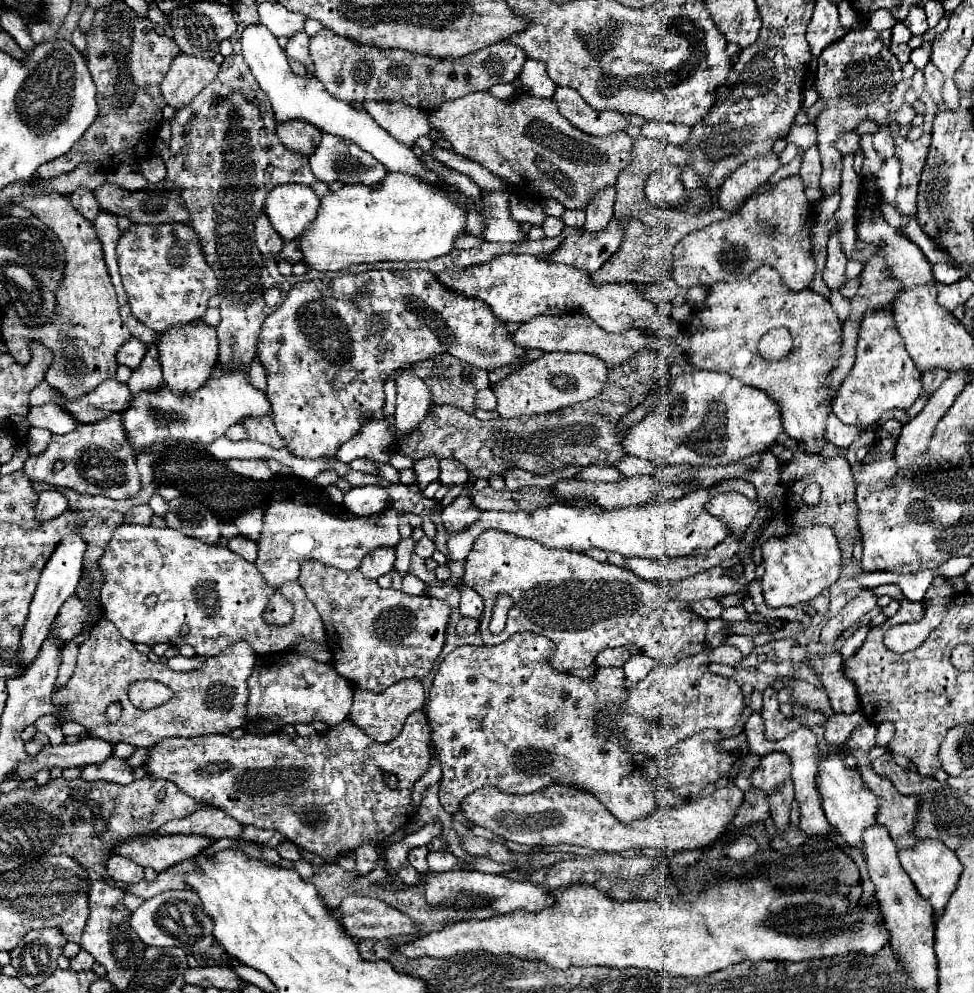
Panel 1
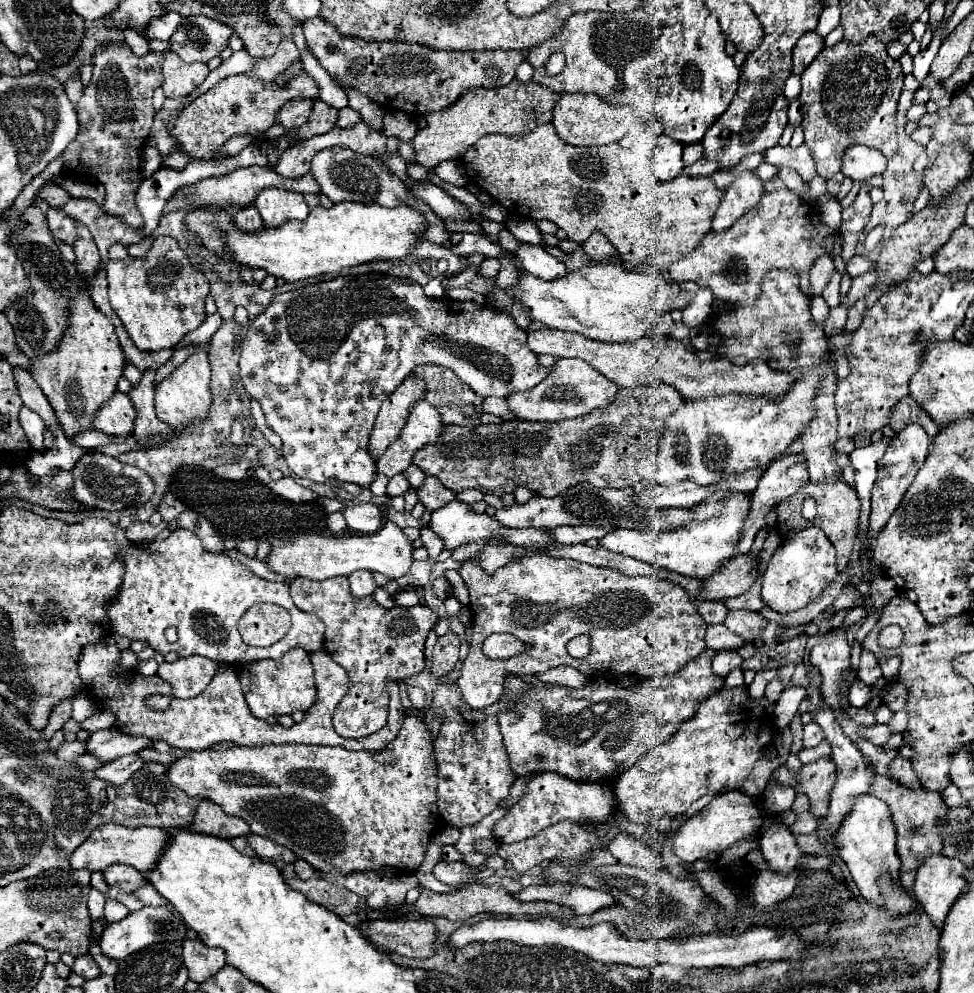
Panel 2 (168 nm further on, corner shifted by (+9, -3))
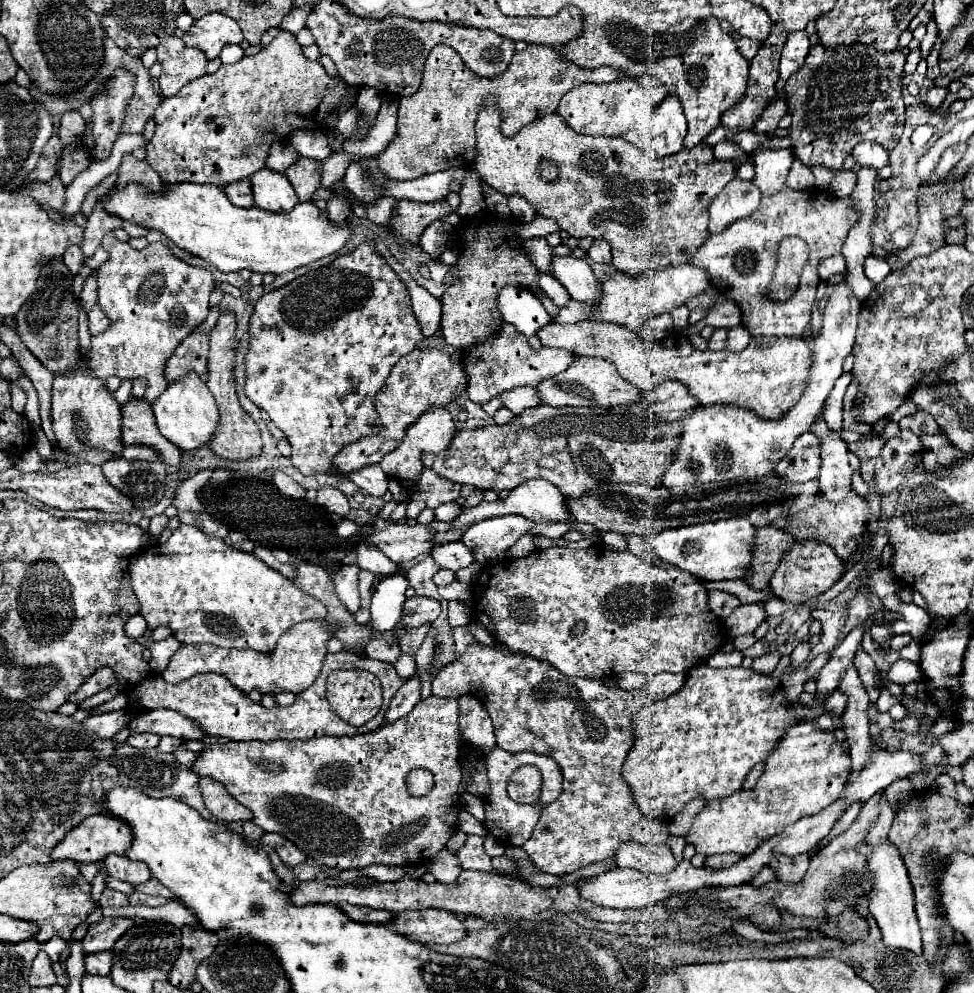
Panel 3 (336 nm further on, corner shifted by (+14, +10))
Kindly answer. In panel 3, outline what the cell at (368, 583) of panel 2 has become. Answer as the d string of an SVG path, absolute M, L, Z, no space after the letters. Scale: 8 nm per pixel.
M343 565L335 575L335 593L339 601L347 607L347 611L357 613L359 611L359 591L357 591L357 577L359 577L359 567L357 565Z

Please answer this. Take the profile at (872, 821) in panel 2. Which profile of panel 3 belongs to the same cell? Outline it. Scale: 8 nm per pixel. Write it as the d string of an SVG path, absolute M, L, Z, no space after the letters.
M883 797L879 821L867 837L867 845L873 847L872 856L869 857L869 873L871 873L871 879L873 879L873 891L869 895L869 911L875 917L879 929L881 929L885 947L903 949L903 951L911 951L915 955L921 955L923 953L923 941L921 941L921 929L919 929L917 915L915 915L913 887L909 883L907 869L903 865L903 860L897 848L887 843L887 831L890 831L894 817L895 811L889 807L887 799Z

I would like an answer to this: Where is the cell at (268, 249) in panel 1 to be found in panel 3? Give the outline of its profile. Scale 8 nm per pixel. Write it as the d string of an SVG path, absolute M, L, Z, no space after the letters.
M241 179L237 183L229 183L229 187L225 187L225 193L229 197L229 201L237 207L251 207L253 205L253 195L251 195L251 181L249 179Z

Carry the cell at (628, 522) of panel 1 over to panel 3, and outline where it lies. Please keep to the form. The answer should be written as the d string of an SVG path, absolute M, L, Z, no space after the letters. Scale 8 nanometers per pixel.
M731 517L679 529L667 529L647 539L653 545L655 553L667 563L685 569L703 581L731 581L731 579L745 579L751 569L755 531L757 529L749 523L747 517Z

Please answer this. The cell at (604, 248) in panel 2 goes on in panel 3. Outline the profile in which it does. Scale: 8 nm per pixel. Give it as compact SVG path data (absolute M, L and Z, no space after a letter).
M603 239L595 241L587 255L589 255L589 259L593 259L595 263L611 263L611 247L609 247L609 243L603 241Z

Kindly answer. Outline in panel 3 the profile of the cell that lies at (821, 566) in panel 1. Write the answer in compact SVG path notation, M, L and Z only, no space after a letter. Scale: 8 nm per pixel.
M795 543L789 549L789 555L781 561L771 579L771 591L793 605L801 605L835 585L845 573L845 561L835 555L835 551L825 543Z

